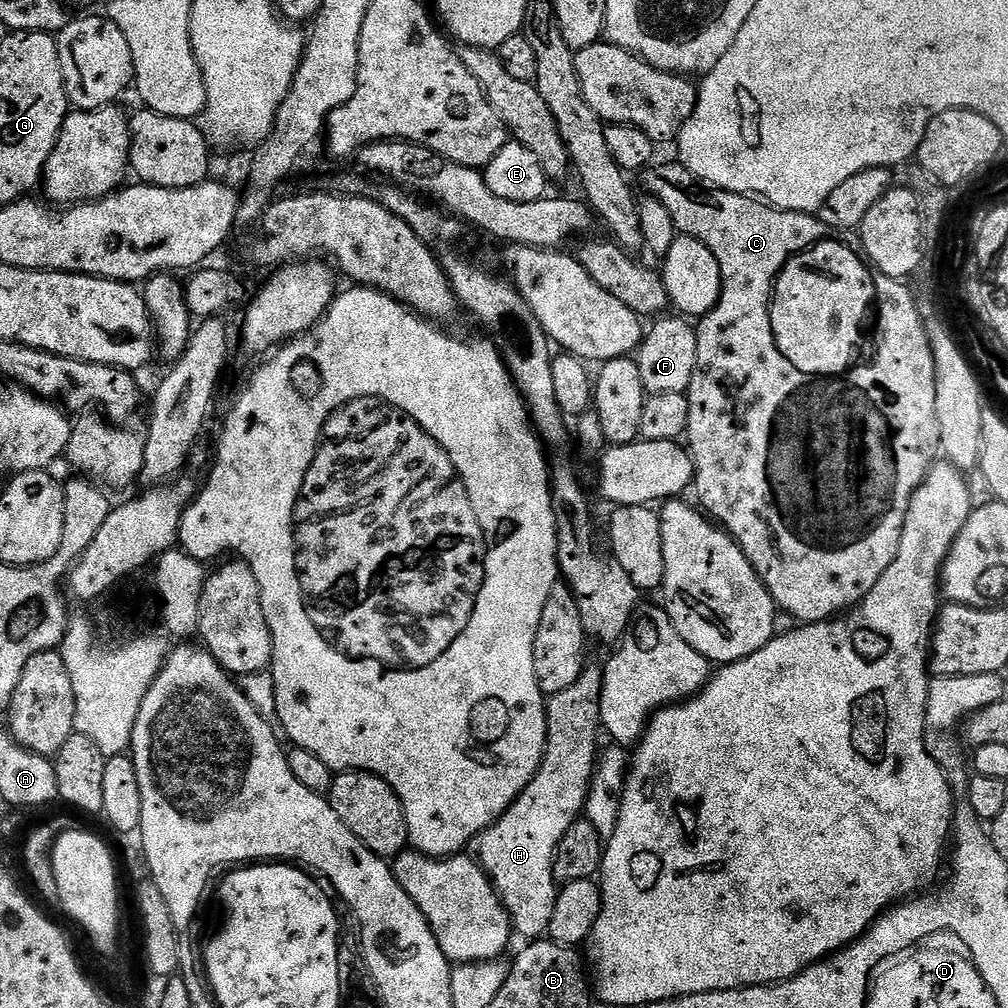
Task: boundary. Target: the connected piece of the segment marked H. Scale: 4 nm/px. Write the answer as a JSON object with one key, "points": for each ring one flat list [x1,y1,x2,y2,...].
{"points":[[585,667,578,682,574,682,574,686,562,690,562,694,547,697,548,741,544,747,540,768,526,786,526,790,522,790,518,799,487,830,480,833,474,844,478,863,484,873,492,879,492,885,500,896,501,904,512,917,512,927,517,937,543,937,554,918,558,884,553,879,552,866,563,835,570,830,573,823,581,819,588,789,592,787,592,771,596,768,598,755,596,732,598,733,600,728,600,691,603,677,603,671,599,667]]}

